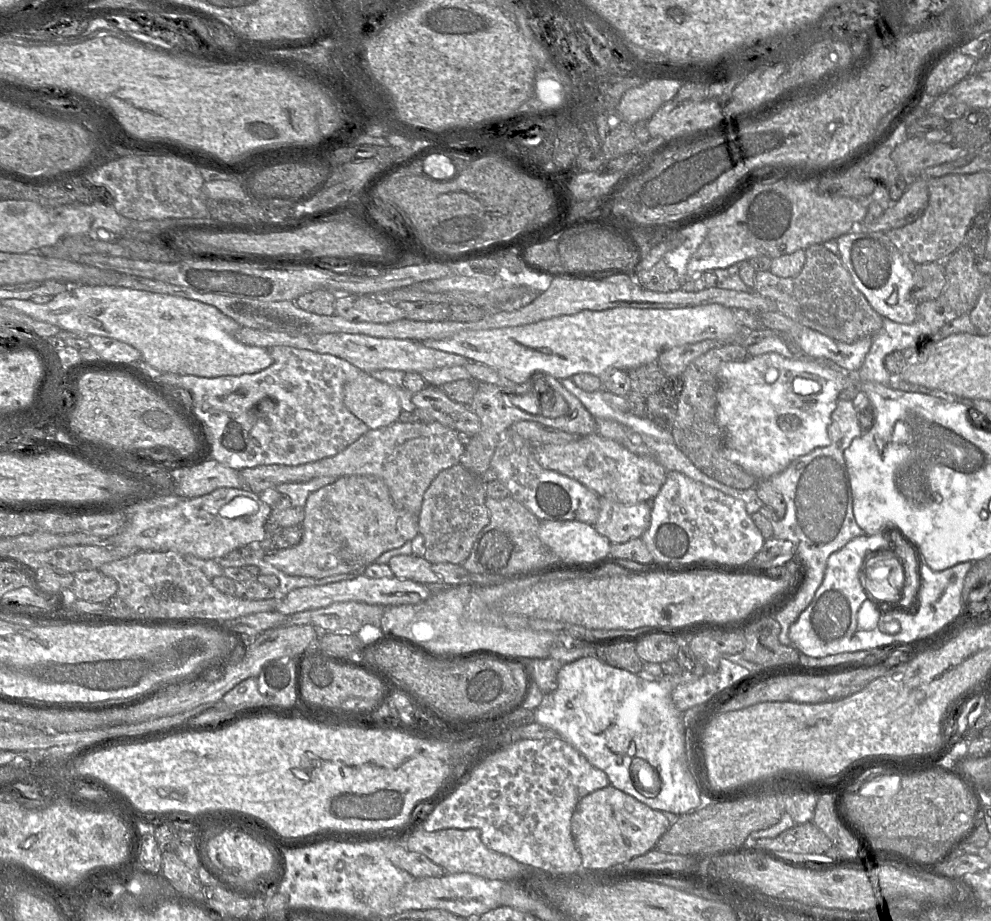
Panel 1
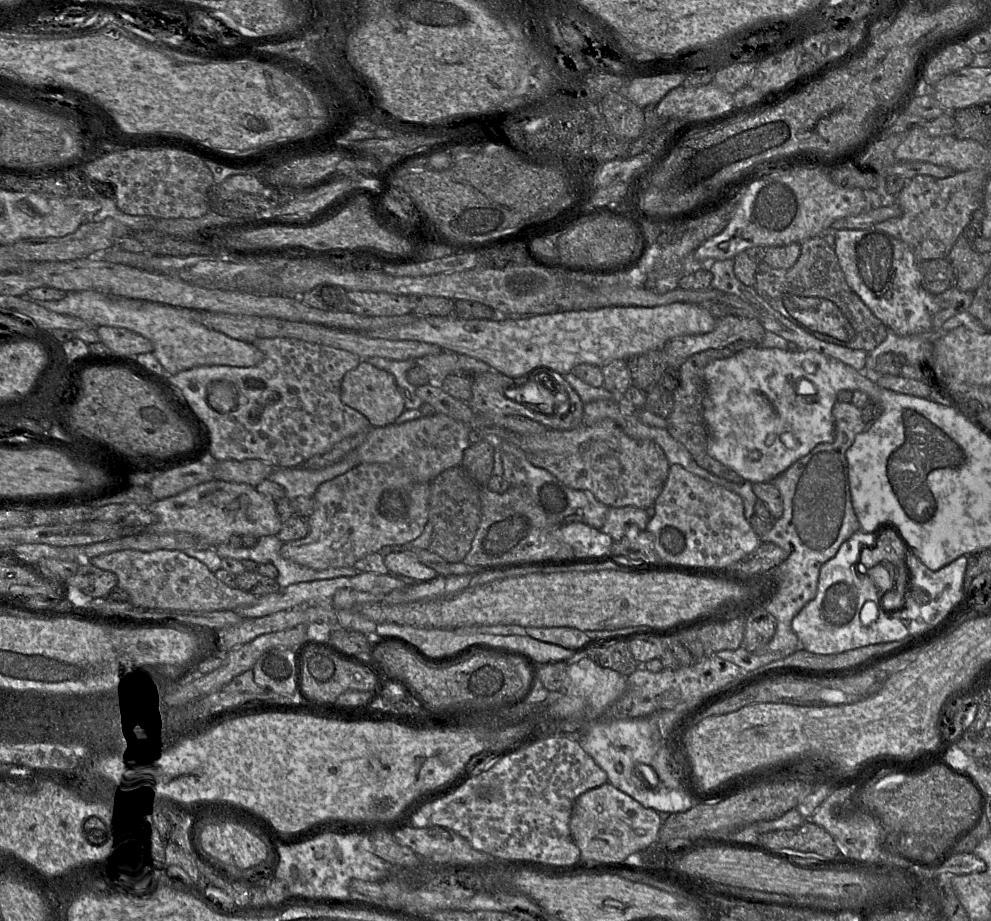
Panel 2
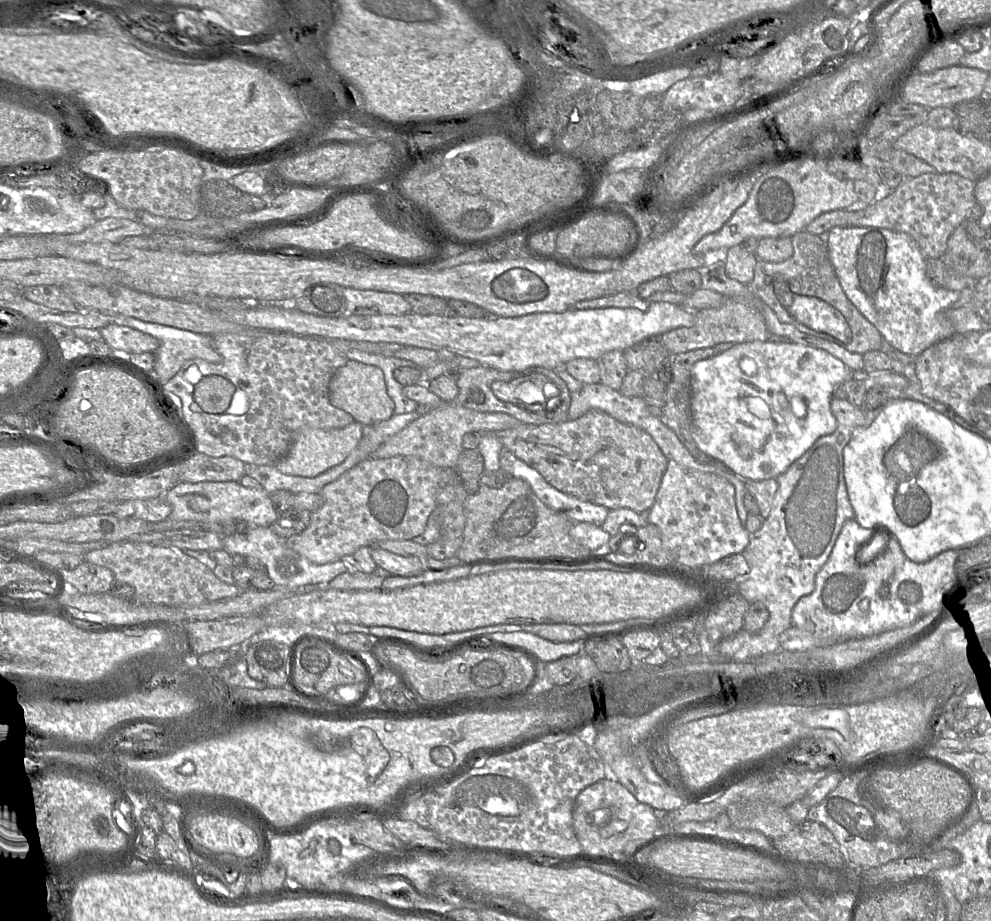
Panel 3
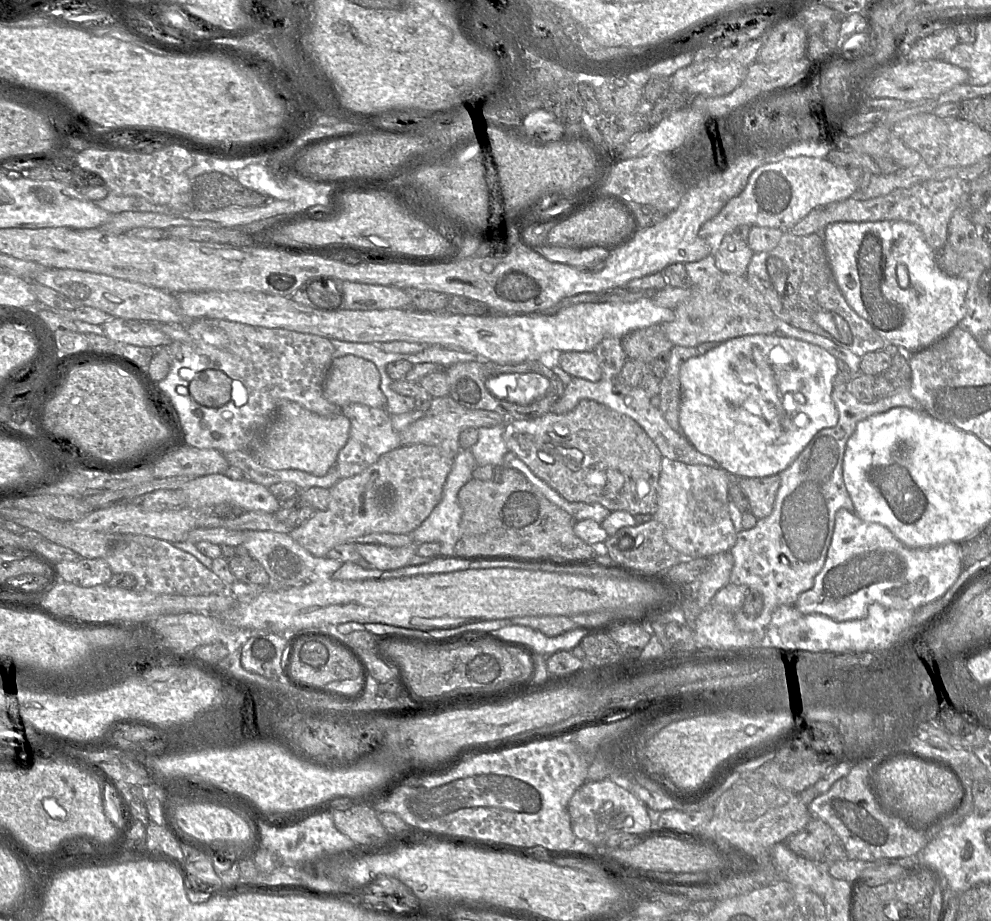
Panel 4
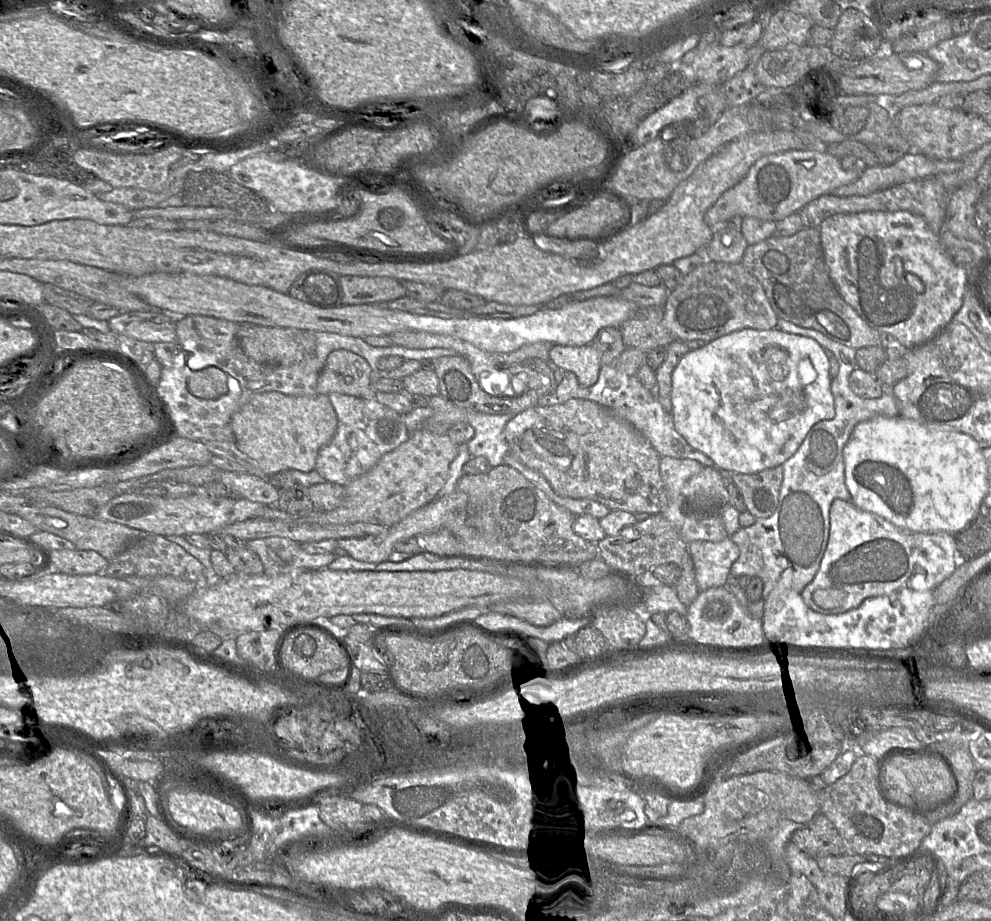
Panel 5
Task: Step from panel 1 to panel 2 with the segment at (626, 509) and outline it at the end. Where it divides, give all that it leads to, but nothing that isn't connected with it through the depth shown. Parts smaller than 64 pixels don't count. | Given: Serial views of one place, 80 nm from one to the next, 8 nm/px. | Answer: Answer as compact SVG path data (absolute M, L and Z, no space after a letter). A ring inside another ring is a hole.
M636 506L609 507L604 525L600 530L614 541L622 539L629 529L646 530L649 517L645 509Z

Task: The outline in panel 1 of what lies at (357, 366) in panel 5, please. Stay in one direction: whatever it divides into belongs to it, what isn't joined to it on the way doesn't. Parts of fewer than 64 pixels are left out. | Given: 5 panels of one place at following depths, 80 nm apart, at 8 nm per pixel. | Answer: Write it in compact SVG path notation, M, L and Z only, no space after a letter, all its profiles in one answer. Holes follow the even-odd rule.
M365 372L344 385L343 401L369 430L395 423L402 411L399 398L391 386Z

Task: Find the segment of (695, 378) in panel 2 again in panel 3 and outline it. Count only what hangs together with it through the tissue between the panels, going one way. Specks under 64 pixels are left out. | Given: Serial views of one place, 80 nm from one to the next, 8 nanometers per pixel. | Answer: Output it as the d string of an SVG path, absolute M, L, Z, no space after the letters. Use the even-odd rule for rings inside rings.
M708 347L708 348L695 349L672 356L673 377L671 382L668 385L666 385L665 404L661 409L662 411L661 420L663 421L663 423L666 424L670 429L672 429L675 432L680 441L686 446L686 448L694 456L694 458L697 459L699 462L711 465L715 465L715 460L718 459L703 452L699 448L697 442L694 440L691 434L691 422L692 422L691 377L692 377L692 369L696 362L703 359L711 358L722 352L724 351L717 351L712 347Z

